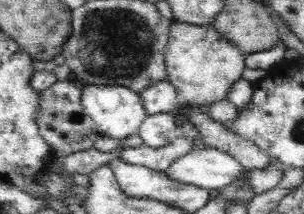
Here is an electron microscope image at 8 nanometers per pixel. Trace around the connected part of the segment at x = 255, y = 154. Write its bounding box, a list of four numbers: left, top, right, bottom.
[178,107,271,172]

